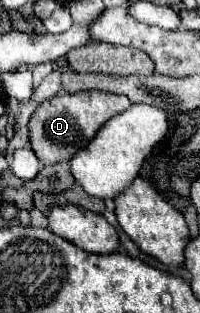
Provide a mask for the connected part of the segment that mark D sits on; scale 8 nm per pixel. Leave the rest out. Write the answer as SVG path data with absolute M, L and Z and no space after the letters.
M85 90L77 94L59 94L53 98L43 100L31 114L29 120L29 142L37 156L37 160L47 166L61 160L69 160L73 152L77 152L81 146L85 146L95 132L101 128L105 120L109 120L113 114L119 114L129 106L129 98L121 94L101 92L101 90Z

